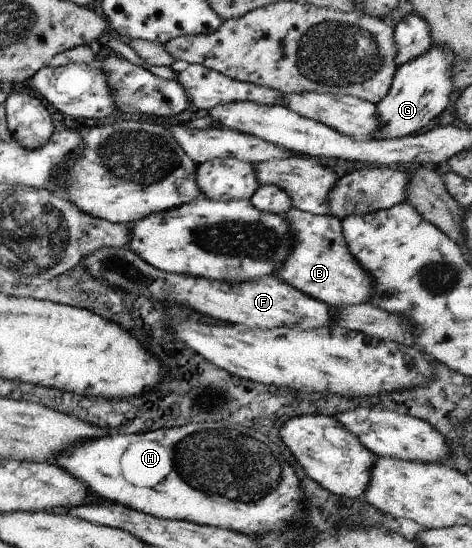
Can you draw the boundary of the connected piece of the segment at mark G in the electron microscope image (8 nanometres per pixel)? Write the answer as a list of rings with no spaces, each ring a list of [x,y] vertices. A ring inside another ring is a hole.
[[[432,46],[424,55],[398,66],[390,91],[376,104],[379,130],[375,140],[387,140],[422,132],[436,122],[436,117],[448,107],[453,89],[452,66],[455,54]]]

